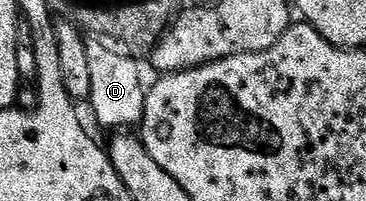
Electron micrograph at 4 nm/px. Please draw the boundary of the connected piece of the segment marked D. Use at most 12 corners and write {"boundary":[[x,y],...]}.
{"boundary":[[88,39],[89,105],[103,128],[142,125],[140,61]]}

